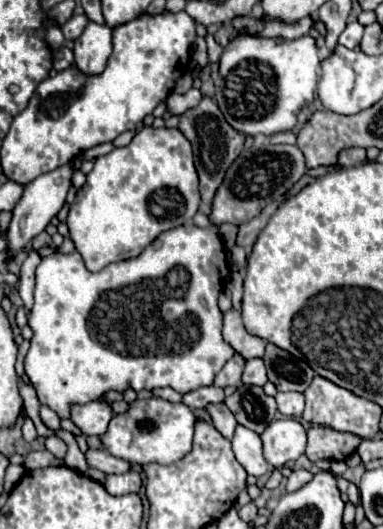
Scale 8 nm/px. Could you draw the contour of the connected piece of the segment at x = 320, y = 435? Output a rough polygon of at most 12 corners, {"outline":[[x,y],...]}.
{"outline":[[327,426],[307,432],[307,458],[345,460],[361,438]]}

